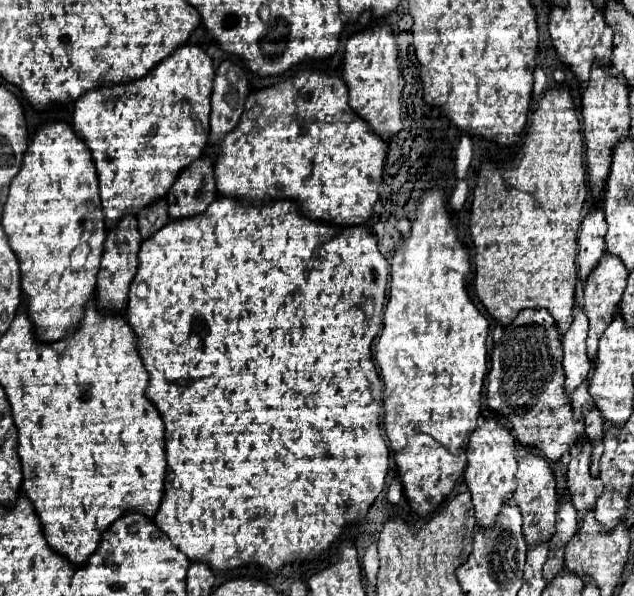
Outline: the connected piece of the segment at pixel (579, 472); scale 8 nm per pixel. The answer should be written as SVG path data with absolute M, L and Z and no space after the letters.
M583 439L581 447L571 449L571 461L567 465L567 491L579 515L583 515L589 509L595 509L595 503L603 493L603 485L597 477L591 477L589 465L591 443Z

